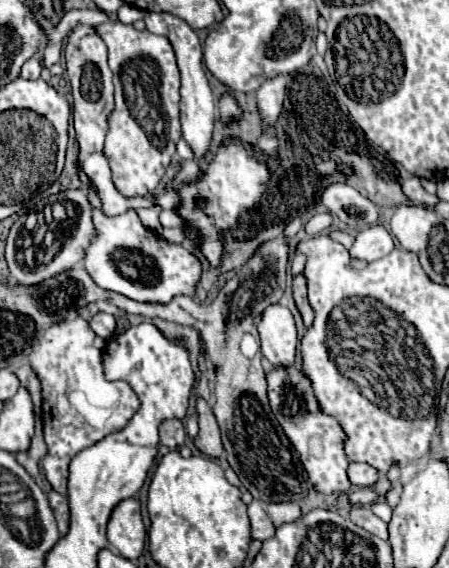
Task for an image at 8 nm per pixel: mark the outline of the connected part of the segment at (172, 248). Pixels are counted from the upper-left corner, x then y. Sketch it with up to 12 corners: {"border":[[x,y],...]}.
{"border":[[93,211],[93,281],[135,301],[193,295],[199,259],[135,211]]}

